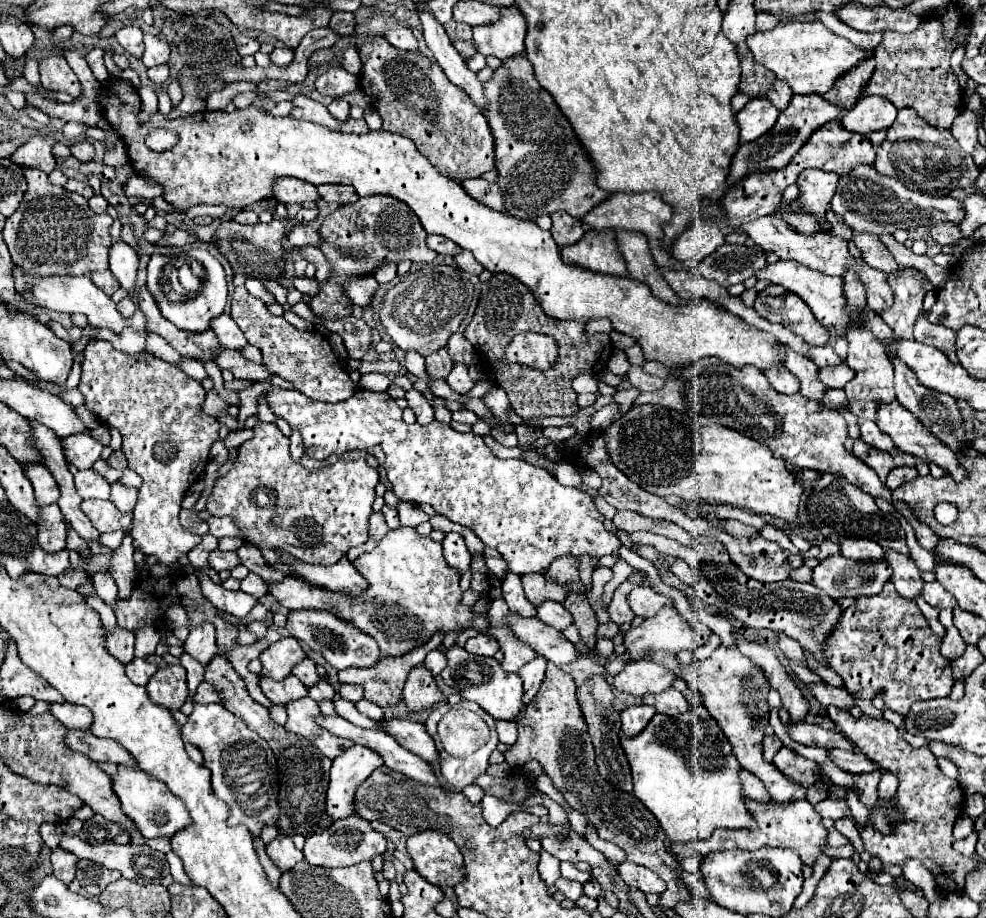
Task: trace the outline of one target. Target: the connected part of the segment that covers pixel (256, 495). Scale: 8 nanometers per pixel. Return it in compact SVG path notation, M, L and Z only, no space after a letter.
M269 422L253 426L253 438L239 446L233 468L221 476L207 500L213 516L231 516L245 530L247 542L255 544L265 560L289 574L281 566L279 552L291 552L309 564L331 564L349 548L367 542L367 522L375 500L377 470L365 458L337 460L319 470L307 470L291 458L289 438Z

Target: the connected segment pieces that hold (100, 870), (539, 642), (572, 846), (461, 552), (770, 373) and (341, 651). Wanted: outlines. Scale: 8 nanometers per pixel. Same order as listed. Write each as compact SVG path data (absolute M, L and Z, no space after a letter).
M79 860L77 862L77 880L81 882L83 890L91 896L99 896L109 882L121 878L117 870L109 870L101 864L95 864L91 860Z
M509 612L505 620L511 632L521 642L525 642L529 648L535 650L535 654L547 658L549 662L563 666L563 664L571 664L573 660L577 660L575 646L571 642L565 642L559 630L545 626L541 620L523 618L517 612Z
M575 832L569 834L569 838L543 838L541 846L560 861L575 864L583 860L591 866L603 866L607 862L601 852L597 852L585 838L577 836Z
M449 532L445 536L445 540L443 540L443 556L445 556L449 566L459 570L459 574L463 574L471 564L471 554L469 554L469 550L465 546L465 540L457 532Z
M775 364L775 366L767 368L763 374L767 376L769 384L771 384L777 392L781 392L781 394L795 394L795 392L799 392L799 382L797 382L797 378L795 378L785 366Z
M317 610L289 612L289 616L287 616L287 632L293 638L303 640L313 652L321 654L337 670L353 668L353 666L375 666L383 658L383 652L379 650L377 642L371 636L363 634L351 622L339 620L337 616L333 616L329 612L317 612Z

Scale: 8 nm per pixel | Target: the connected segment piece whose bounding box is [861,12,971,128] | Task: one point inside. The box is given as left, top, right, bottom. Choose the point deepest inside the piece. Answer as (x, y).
(913, 69)

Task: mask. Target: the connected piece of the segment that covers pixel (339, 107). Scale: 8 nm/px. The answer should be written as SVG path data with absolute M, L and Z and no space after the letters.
M335 98L335 100L329 104L329 112L331 112L337 120L349 118L349 110L351 110L351 104L345 102L343 98Z

